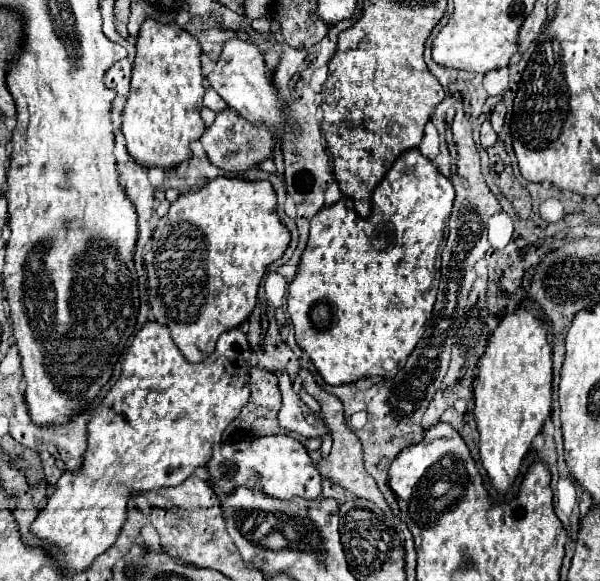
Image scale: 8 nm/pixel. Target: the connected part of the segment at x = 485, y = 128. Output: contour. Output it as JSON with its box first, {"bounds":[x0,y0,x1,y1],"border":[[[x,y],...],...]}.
{"bounds":[481,120,497,148],"border":[[[485,120],[483,126],[481,126],[481,146],[483,146],[483,148],[489,148],[489,146],[495,144],[495,140],[497,140],[497,134],[495,134],[495,130],[491,128],[491,122]]]}

